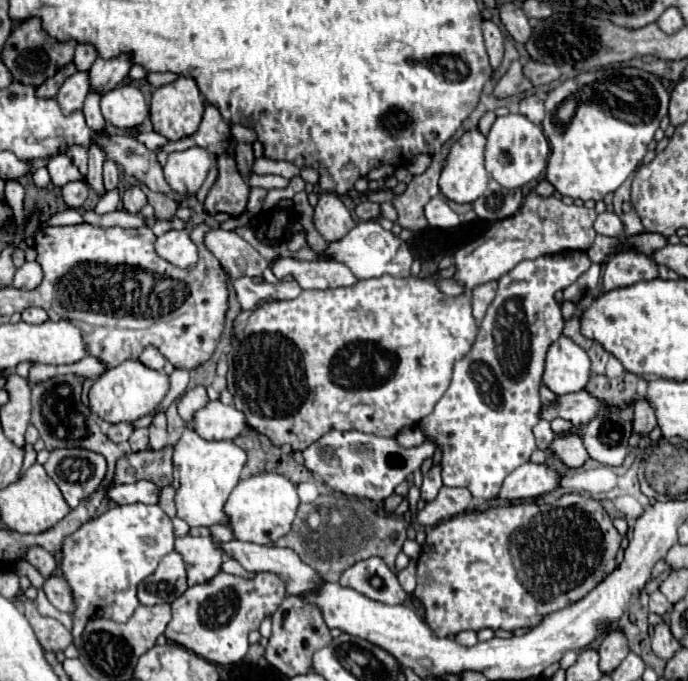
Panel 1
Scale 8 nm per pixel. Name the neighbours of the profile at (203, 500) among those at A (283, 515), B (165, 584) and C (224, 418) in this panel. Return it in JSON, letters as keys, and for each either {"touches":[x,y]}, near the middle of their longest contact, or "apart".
{"A":{"touches":[227,500]},"B":"apart","C":{"touches":[208,439]}}

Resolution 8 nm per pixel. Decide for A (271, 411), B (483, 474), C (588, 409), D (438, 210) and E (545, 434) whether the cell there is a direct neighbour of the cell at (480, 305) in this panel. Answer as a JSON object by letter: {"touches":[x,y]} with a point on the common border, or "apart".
{"A":{"touches":[471,308]},"B":{"touches":[490,303]},"C":"apart","D":"apart","E":"apart"}

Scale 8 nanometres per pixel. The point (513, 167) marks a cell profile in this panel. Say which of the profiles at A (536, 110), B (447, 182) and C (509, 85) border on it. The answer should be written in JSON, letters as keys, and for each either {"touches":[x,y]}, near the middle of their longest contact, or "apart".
{"A":{"touches":[529,119]},"B":{"touches":[483,156]},"C":"apart"}

